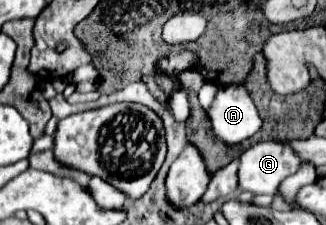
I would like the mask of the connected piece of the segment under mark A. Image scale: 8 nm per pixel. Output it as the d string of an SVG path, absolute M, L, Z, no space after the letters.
M244 85L220 87L208 111L208 117L212 121L212 131L226 145L242 143L260 131L263 124Z

